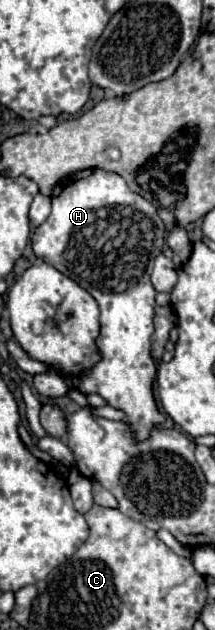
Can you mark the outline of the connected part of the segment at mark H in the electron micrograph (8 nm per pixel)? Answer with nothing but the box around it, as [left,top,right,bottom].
[33,168,165,440]

